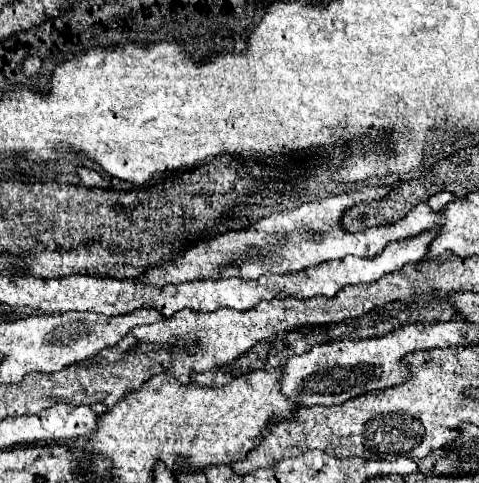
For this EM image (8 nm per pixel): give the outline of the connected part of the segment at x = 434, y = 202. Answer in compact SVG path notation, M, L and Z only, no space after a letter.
M437 193L437 195L433 195L433 197L429 199L429 207L431 207L433 211L443 211L453 199L455 199L455 197L453 197L451 193Z

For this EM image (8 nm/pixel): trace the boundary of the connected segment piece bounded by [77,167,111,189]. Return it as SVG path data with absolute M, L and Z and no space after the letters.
M79 167L77 171L79 171L81 183L83 183L85 187L101 187L101 189L111 187L107 179L103 179L103 177L101 177L97 171L93 171L93 169L89 169L89 167Z

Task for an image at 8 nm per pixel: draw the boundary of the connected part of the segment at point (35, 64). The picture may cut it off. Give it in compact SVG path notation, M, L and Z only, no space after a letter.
M33 55L33 56L27 56L24 60L24 73L27 76L27 78L34 78L39 73L42 66L42 61L39 57Z

